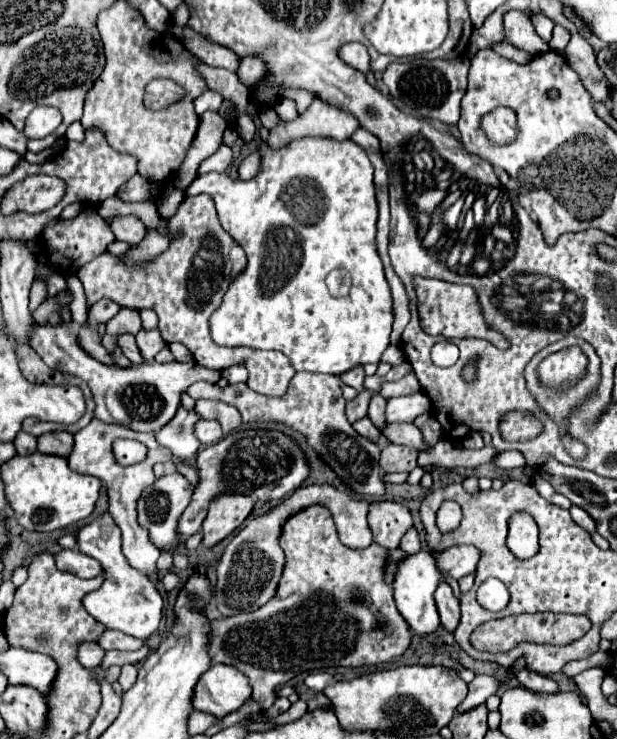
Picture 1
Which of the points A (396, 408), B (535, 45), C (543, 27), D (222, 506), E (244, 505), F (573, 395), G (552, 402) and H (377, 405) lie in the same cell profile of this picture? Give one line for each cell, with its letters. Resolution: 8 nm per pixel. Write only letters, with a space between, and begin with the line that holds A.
A
B
C
D E
F G
H

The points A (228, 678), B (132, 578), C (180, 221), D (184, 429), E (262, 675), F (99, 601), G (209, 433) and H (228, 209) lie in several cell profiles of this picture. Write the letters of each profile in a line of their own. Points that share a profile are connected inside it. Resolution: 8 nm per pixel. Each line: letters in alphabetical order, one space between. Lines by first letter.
A
B F
C
D
E
G
H

